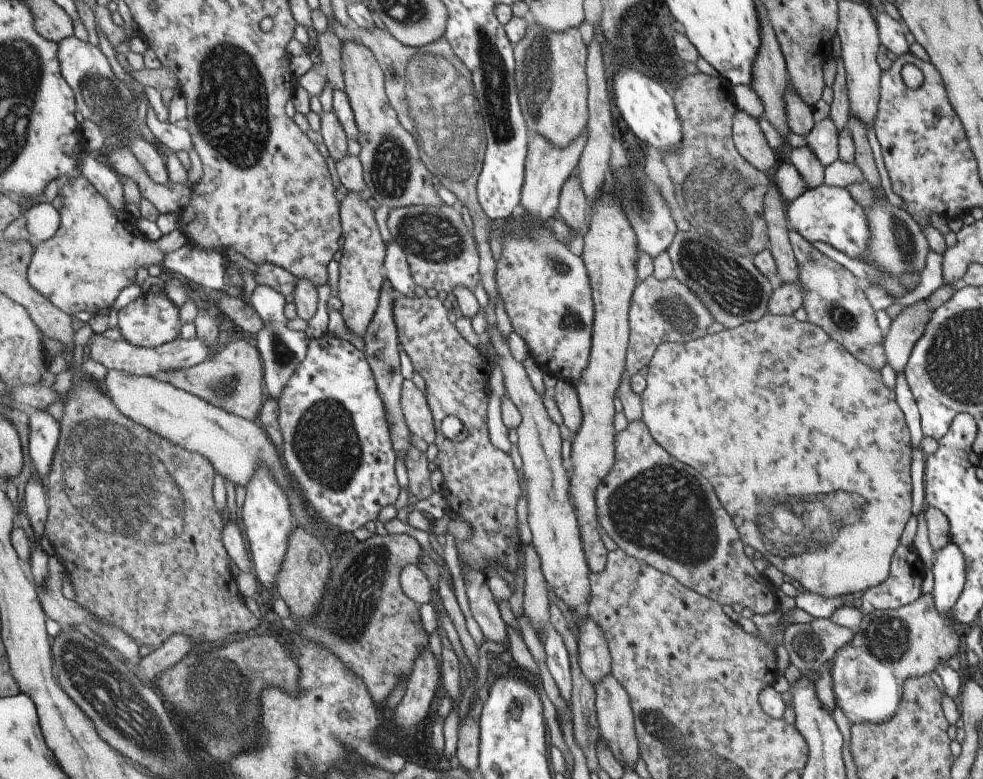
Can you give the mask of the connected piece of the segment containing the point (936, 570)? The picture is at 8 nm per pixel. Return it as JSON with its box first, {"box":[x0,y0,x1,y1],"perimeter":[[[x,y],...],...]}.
{"box":[930,542,965,616],"perimeter":[[[948,542],[934,552],[930,570],[933,575],[933,590],[930,592],[933,608],[939,614],[949,616],[965,583],[965,560],[961,550]]]}

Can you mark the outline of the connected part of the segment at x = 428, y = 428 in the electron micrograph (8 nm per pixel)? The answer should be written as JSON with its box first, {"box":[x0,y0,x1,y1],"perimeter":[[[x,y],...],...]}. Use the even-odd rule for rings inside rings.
{"box":[400,380,435,445],"perimeter":[[[404,380],[400,387],[400,406],[405,426],[414,439],[421,439],[427,445],[435,442],[434,424],[425,396],[410,380]]]}

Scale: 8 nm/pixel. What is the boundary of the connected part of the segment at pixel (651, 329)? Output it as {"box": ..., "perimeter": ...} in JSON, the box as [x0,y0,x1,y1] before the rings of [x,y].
{"box":[624,276,713,377],"perimeter":[[[647,276],[643,282],[637,282],[630,297],[628,307],[629,339],[626,349],[624,372],[631,377],[638,374],[643,366],[648,366],[653,352],[663,342],[689,342],[706,336],[707,326],[713,324],[707,308],[674,277],[667,280],[655,280]]]}

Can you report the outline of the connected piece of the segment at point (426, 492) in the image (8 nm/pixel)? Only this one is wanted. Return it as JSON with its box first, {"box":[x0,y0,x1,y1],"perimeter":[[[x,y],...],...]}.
{"box":[404,444,432,501],"perimeter":[[[411,444],[409,450],[407,450],[407,456],[405,456],[404,466],[409,492],[417,501],[427,499],[432,494],[427,463],[425,454],[419,452],[419,450]]]}

